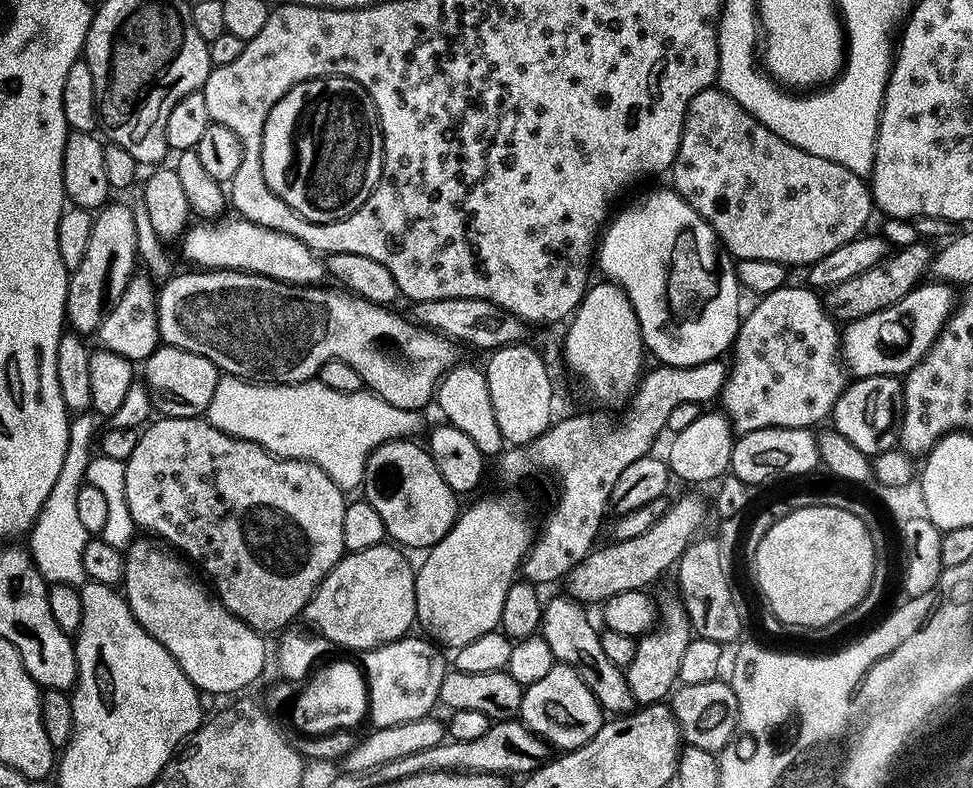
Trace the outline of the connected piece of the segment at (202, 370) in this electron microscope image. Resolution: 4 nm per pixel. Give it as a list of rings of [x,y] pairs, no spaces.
[[[161,343],[148,355],[142,368],[142,380],[151,396],[151,402],[157,409],[164,411],[161,413],[165,417],[200,416],[207,413],[210,398],[214,398],[214,390],[222,375],[216,364],[210,362],[210,358],[202,358],[202,354],[194,354],[190,350],[166,343]]]

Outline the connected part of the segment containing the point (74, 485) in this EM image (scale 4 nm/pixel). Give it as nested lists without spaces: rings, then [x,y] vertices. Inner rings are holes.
[[[75,413],[68,426],[67,450],[63,458],[62,469],[42,510],[27,533],[27,551],[40,575],[49,585],[85,583],[86,577],[82,566],[82,550],[88,545],[90,534],[79,521],[78,490],[83,487],[85,480],[93,484],[102,494],[106,494],[106,526],[102,539],[110,546],[121,550],[127,549],[134,539],[134,525],[130,506],[126,506],[126,478],[124,477],[124,461],[106,458],[96,454],[88,464],[88,418],[87,413]],[[88,468],[88,477],[84,477]]]

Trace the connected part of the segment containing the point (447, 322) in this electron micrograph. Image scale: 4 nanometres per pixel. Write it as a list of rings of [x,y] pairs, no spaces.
[[[442,298],[418,300],[411,307],[411,319],[417,324],[421,324],[423,328],[431,328],[434,332],[440,332],[449,340],[457,341],[461,345],[473,344],[476,348],[495,350],[525,339],[525,321],[517,316],[511,316],[505,308],[499,308],[494,302],[486,302],[478,298]]]

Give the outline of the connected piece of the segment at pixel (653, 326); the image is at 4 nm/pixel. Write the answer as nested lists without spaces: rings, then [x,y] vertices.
[[[665,186],[661,192],[652,192],[645,200],[640,200],[637,204],[632,204],[629,208],[624,208],[620,213],[613,215],[609,219],[602,235],[598,240],[598,260],[600,256],[600,268],[605,272],[607,279],[615,284],[619,284],[624,289],[625,294],[630,298],[634,310],[638,314],[640,323],[640,333],[644,335],[644,347],[649,353],[657,356],[660,364],[673,364],[674,366],[694,366],[707,360],[715,360],[723,357],[733,347],[736,341],[736,334],[742,321],[742,310],[740,312],[740,293],[742,287],[740,280],[736,276],[733,257],[722,251],[722,245],[716,239],[716,231],[704,221],[697,212],[689,206],[680,195],[671,187]]]

